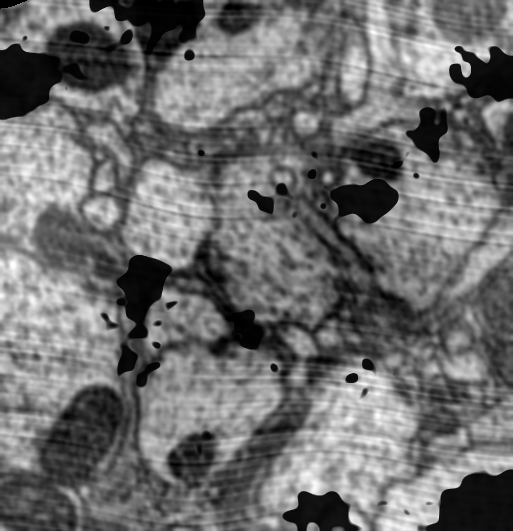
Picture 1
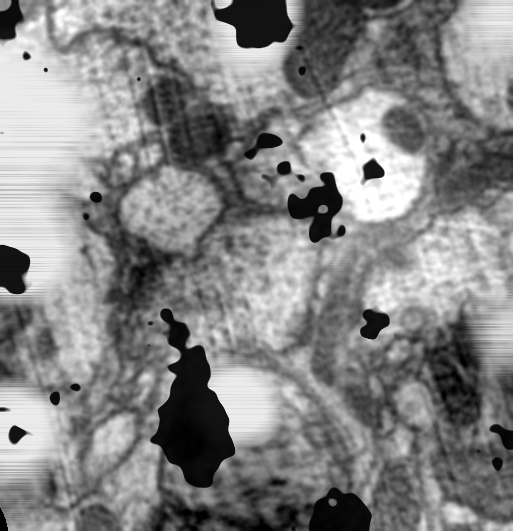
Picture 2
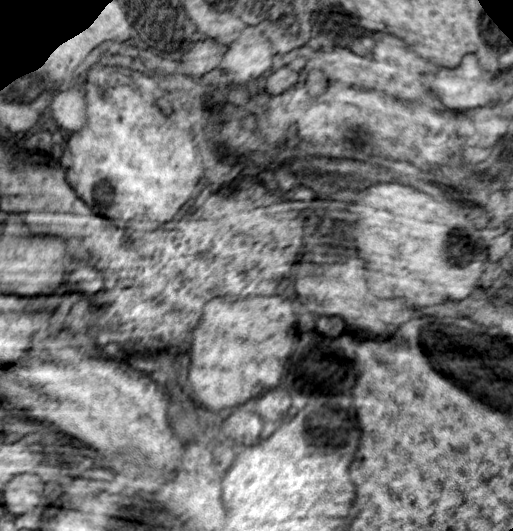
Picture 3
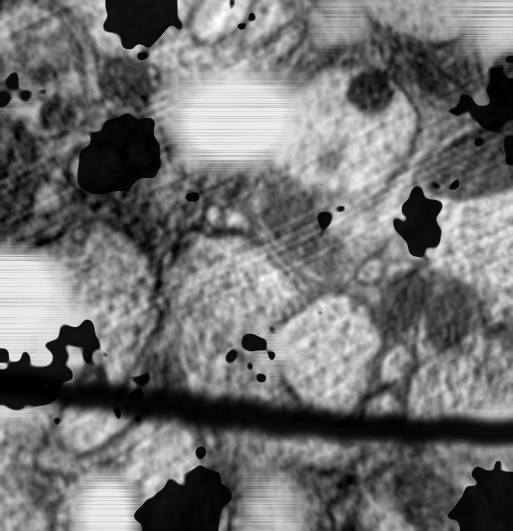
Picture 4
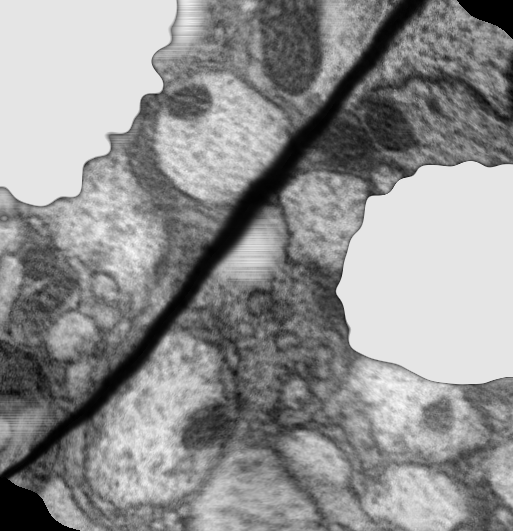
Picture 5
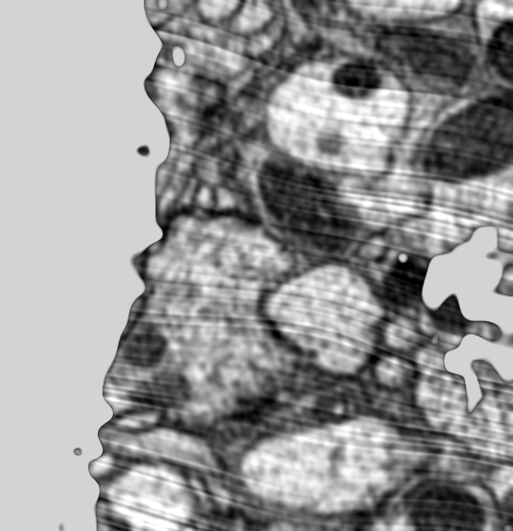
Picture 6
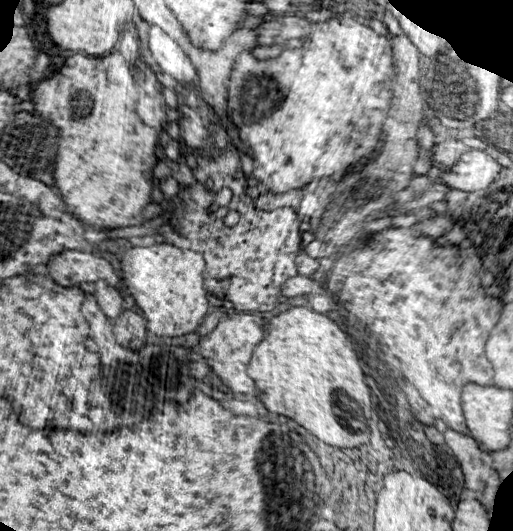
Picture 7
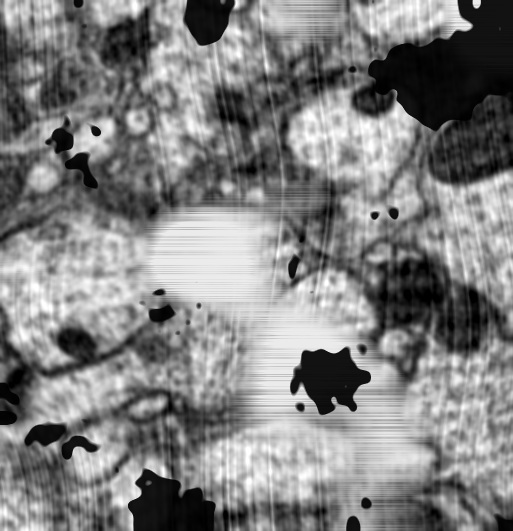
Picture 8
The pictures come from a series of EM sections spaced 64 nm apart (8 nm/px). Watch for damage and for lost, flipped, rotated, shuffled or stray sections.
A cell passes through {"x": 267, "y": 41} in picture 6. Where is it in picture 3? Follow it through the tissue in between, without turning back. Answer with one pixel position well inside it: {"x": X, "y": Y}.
{"x": 474, "y": 155}

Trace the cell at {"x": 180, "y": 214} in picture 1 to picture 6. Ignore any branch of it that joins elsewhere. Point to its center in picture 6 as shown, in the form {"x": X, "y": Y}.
{"x": 329, "y": 309}

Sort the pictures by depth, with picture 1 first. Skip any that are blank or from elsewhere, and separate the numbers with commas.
1, 7, 5, 2, 3, 8, 4, 6

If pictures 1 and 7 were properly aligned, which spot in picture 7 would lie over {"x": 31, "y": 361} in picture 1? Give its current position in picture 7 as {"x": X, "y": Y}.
{"x": 195, "y": 500}

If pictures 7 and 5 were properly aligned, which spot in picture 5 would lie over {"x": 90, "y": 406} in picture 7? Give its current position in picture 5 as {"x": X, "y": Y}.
{"x": 417, "y": 106}

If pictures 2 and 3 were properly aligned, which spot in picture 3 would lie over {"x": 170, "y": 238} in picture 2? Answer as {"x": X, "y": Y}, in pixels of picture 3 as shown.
{"x": 210, "y": 333}

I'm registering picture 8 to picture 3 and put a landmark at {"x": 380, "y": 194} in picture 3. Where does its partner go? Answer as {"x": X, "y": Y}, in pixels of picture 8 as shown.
{"x": 293, "y": 141}

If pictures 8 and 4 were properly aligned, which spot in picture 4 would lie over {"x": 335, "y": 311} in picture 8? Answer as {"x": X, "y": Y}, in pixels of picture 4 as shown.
{"x": 344, "y": 343}

